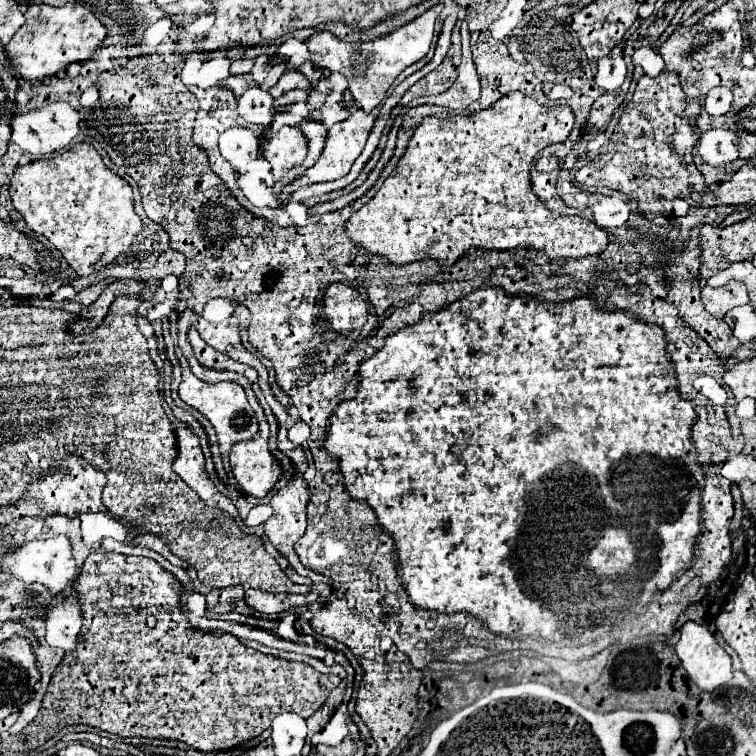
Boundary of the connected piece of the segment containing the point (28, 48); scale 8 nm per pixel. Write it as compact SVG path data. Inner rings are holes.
M31 4L25 12L25 24L5 46L5 52L13 70L17 70L23 80L43 82L45 78L65 72L73 62L93 60L95 50L105 40L105 34L105 26L81 4L65 4L61 8Z

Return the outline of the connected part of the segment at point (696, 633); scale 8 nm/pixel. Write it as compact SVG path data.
M685 622L675 650L689 678L705 692L713 692L733 678L731 656L701 624Z

